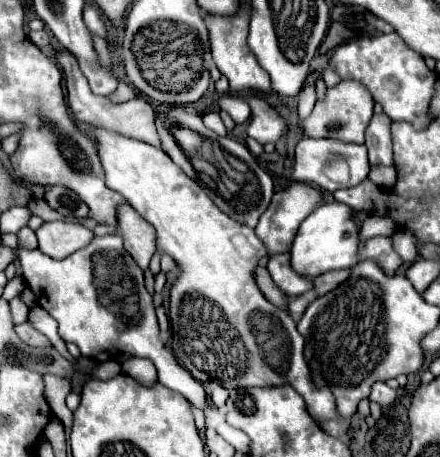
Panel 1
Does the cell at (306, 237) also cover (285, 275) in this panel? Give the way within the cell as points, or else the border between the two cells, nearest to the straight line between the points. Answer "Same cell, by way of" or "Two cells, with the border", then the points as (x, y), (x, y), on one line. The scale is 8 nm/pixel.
Two cells, with the border (290, 253), (290, 263), (293, 267), (293, 270), (296, 270), (299, 274), (314, 279)

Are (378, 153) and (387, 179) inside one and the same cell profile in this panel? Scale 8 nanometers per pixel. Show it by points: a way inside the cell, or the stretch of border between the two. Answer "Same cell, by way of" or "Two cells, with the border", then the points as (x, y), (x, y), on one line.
Two cells, with the border (370, 167), (375, 167), (376, 165), (393, 165)

